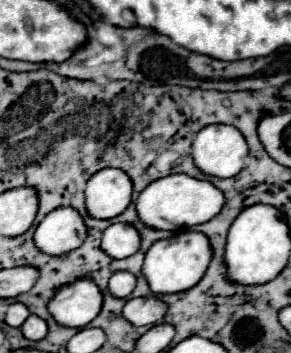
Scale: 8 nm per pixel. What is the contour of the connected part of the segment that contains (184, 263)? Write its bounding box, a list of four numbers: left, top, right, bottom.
[142,229,212,295]

